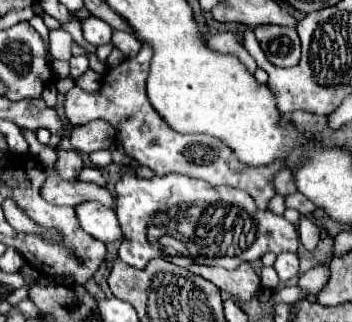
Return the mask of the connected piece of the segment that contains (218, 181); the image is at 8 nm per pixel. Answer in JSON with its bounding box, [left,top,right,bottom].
[65,47,279,209]

